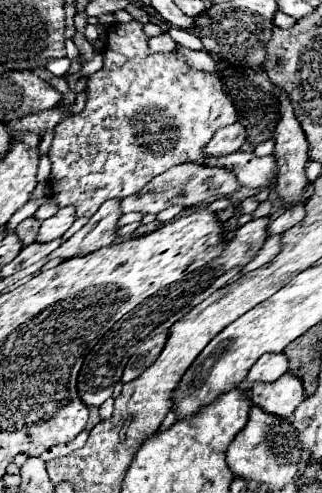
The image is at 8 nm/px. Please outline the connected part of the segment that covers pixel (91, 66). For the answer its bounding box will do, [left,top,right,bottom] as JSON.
[68,49,103,90]

